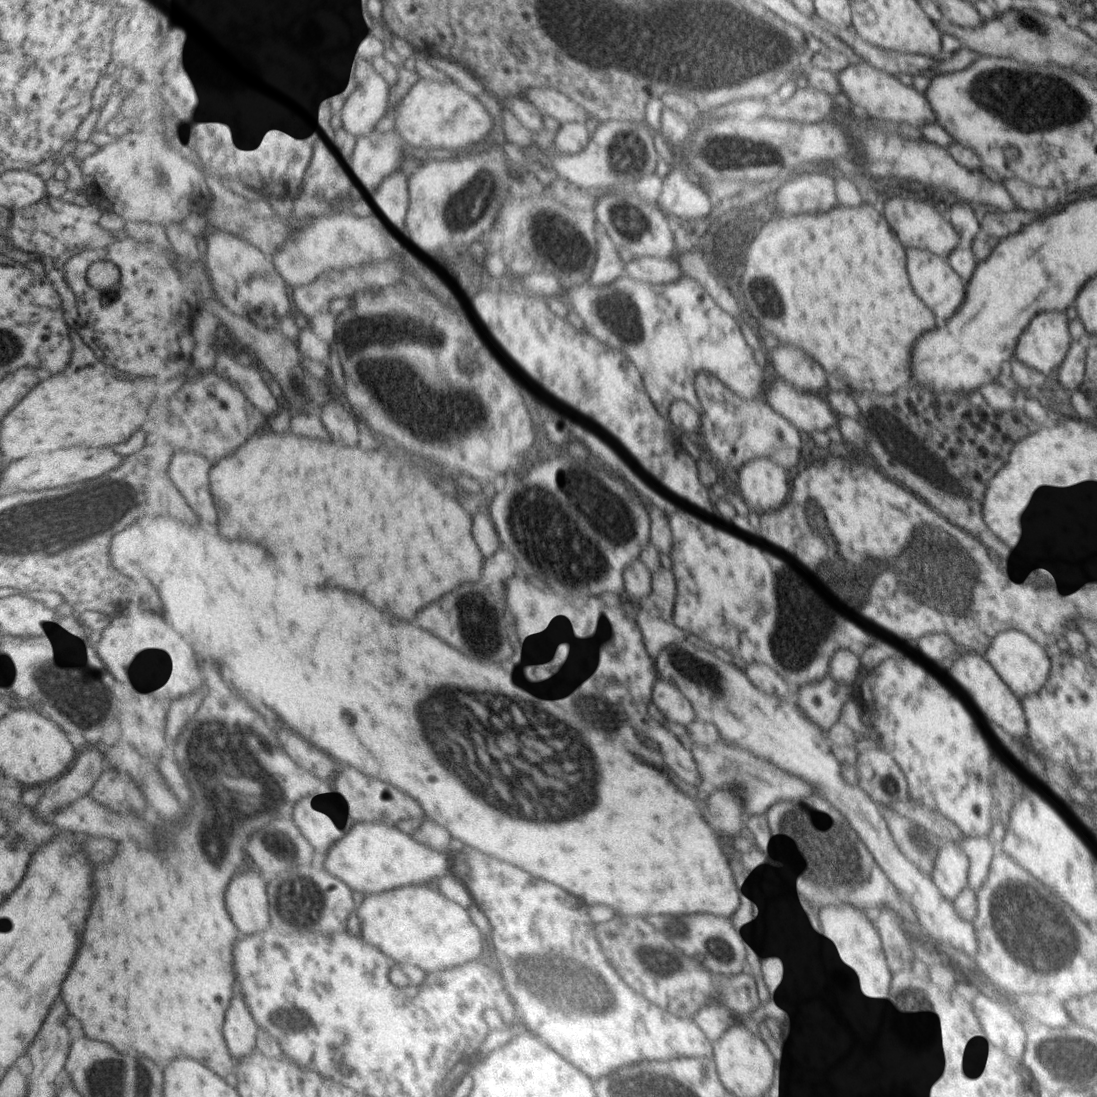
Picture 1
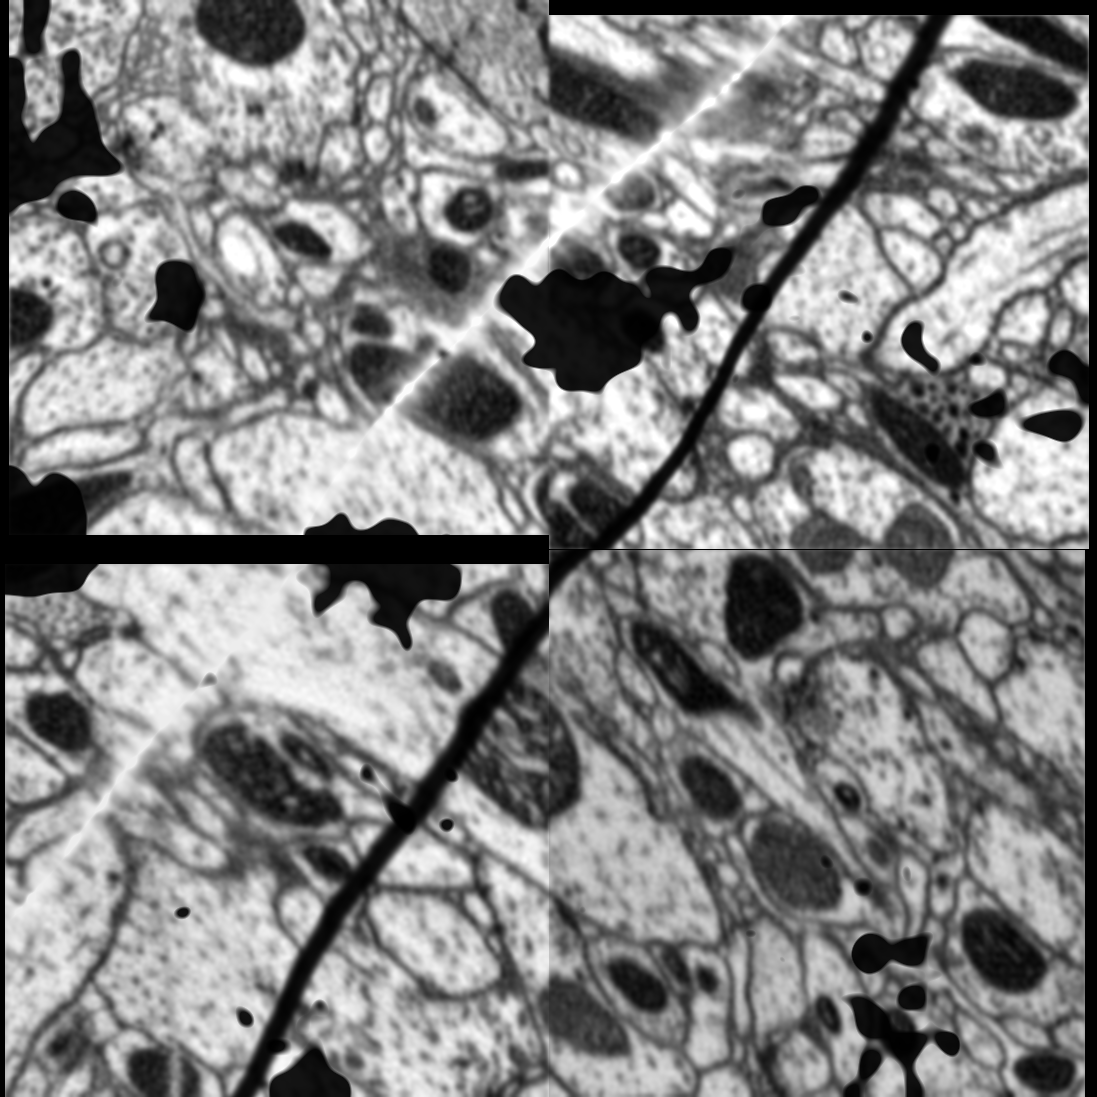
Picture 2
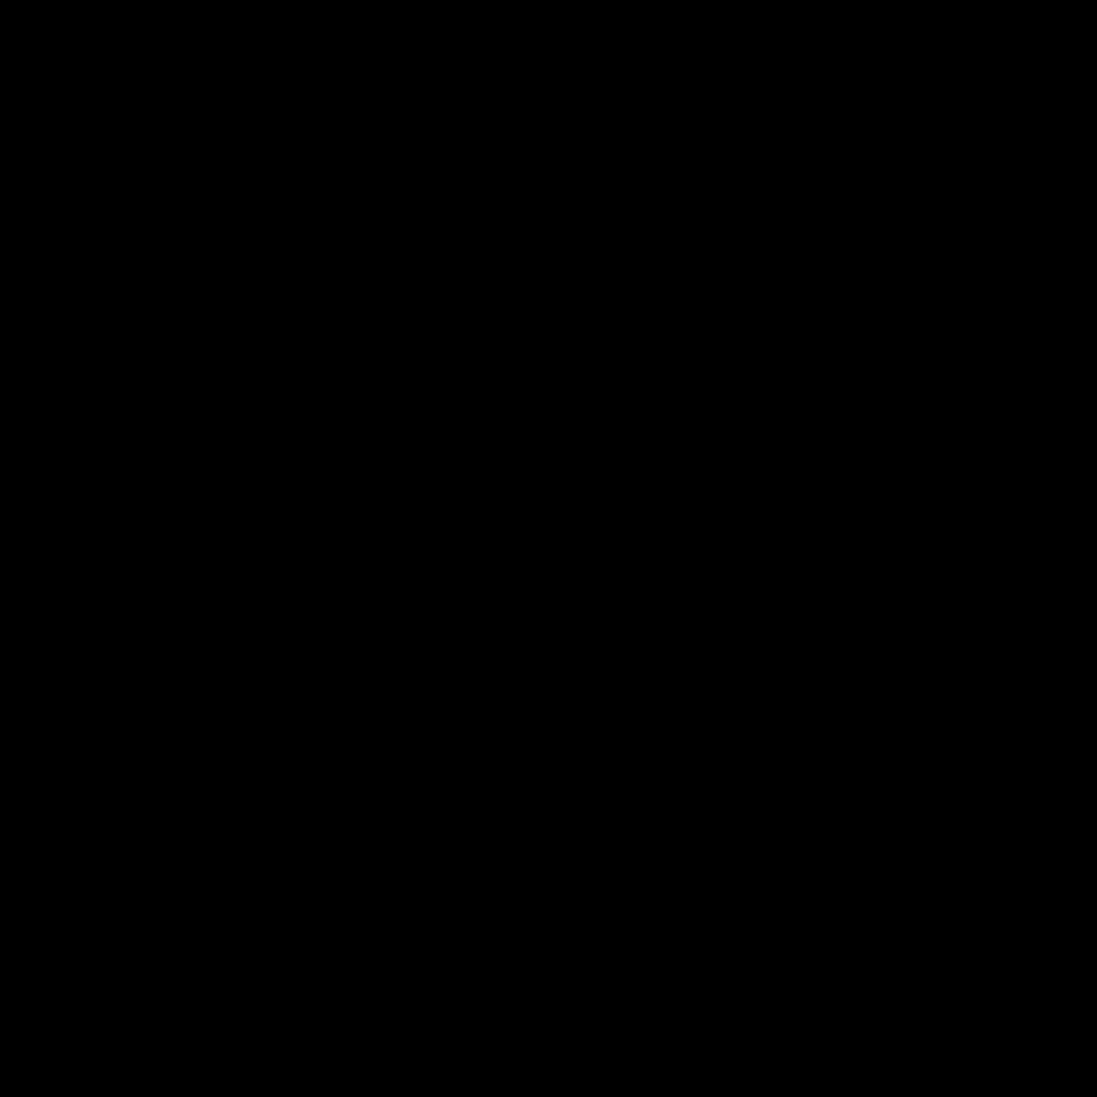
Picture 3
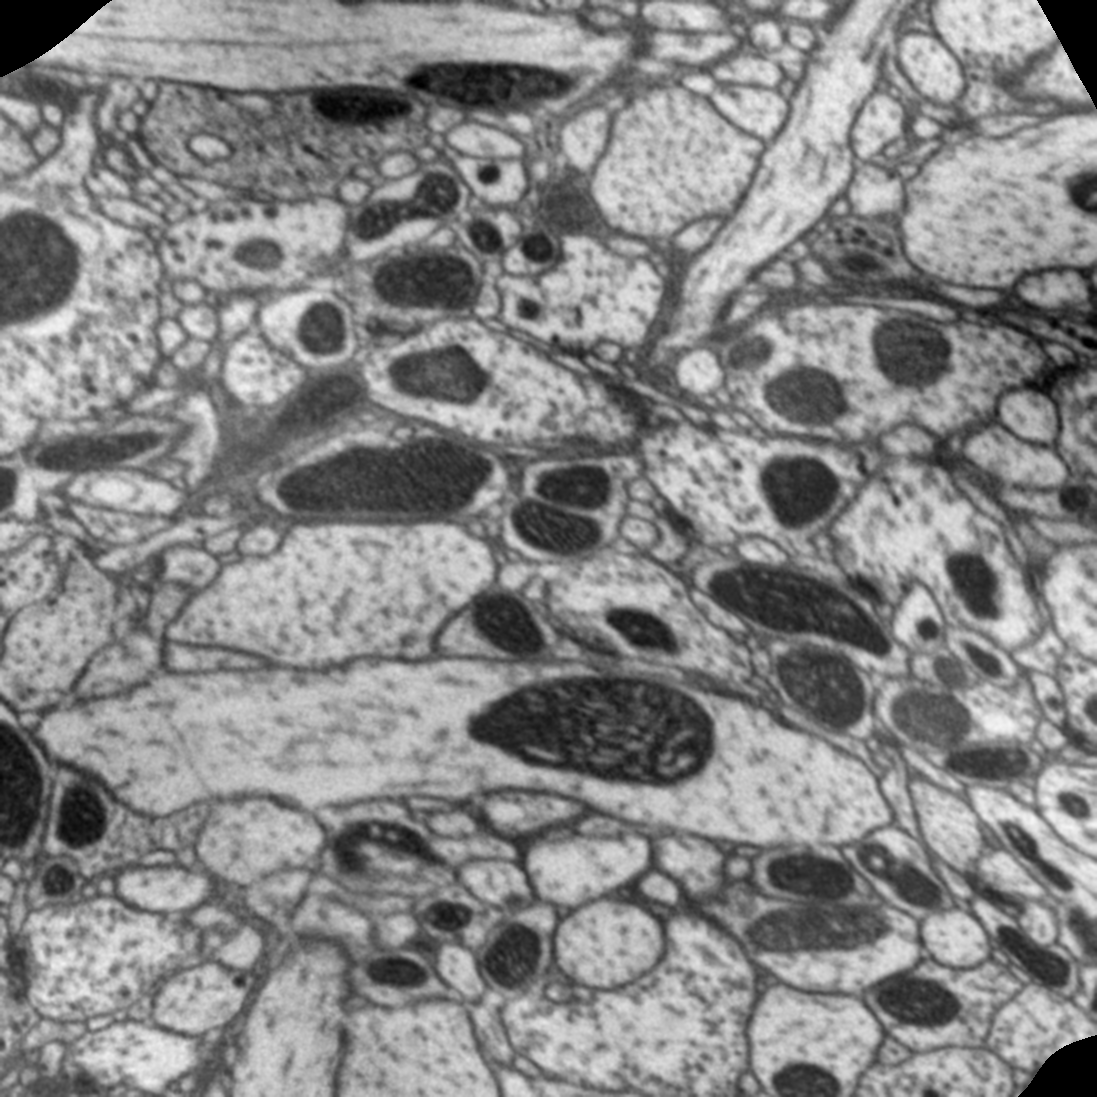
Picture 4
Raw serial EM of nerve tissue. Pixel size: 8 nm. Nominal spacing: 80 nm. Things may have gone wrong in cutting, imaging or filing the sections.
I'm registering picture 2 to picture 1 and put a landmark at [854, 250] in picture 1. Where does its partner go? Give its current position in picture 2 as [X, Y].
[831, 240]

